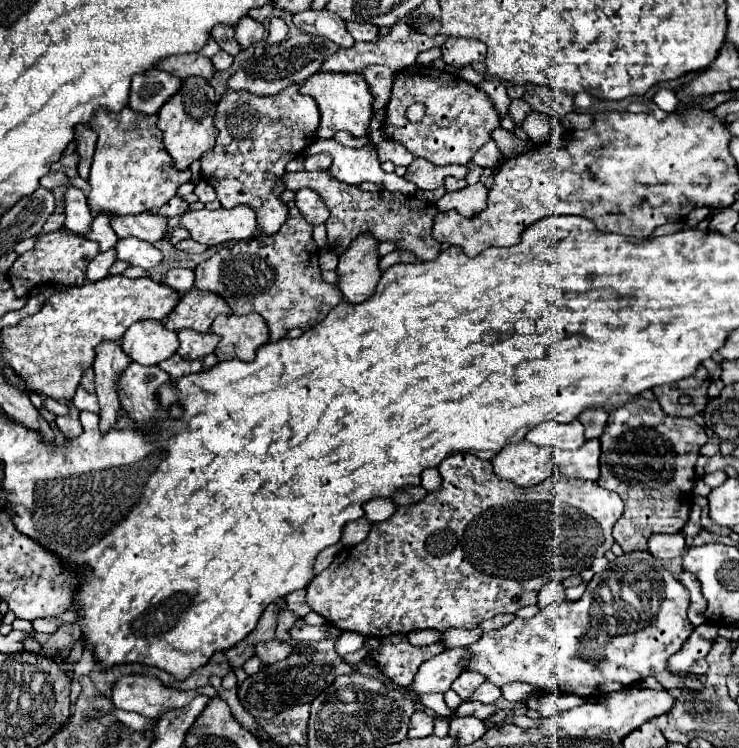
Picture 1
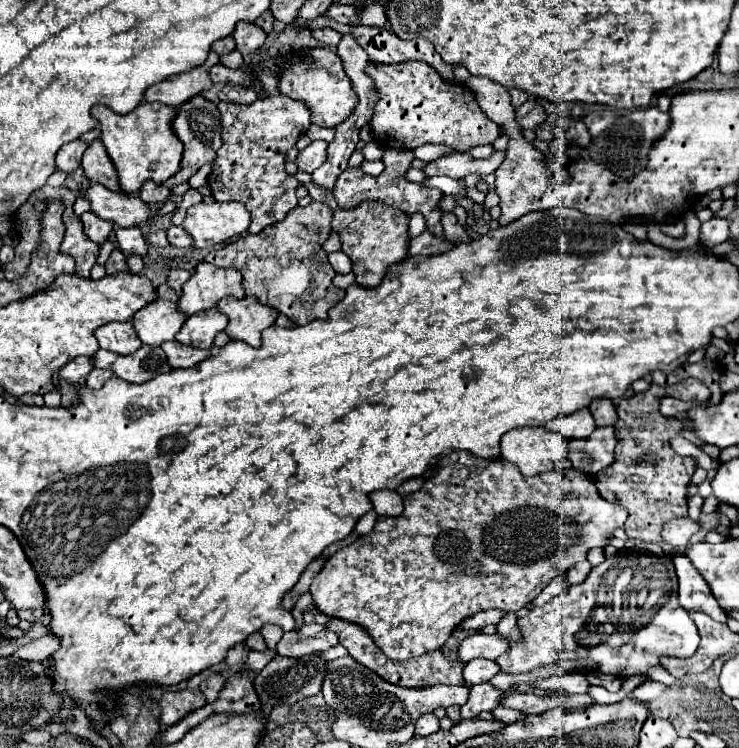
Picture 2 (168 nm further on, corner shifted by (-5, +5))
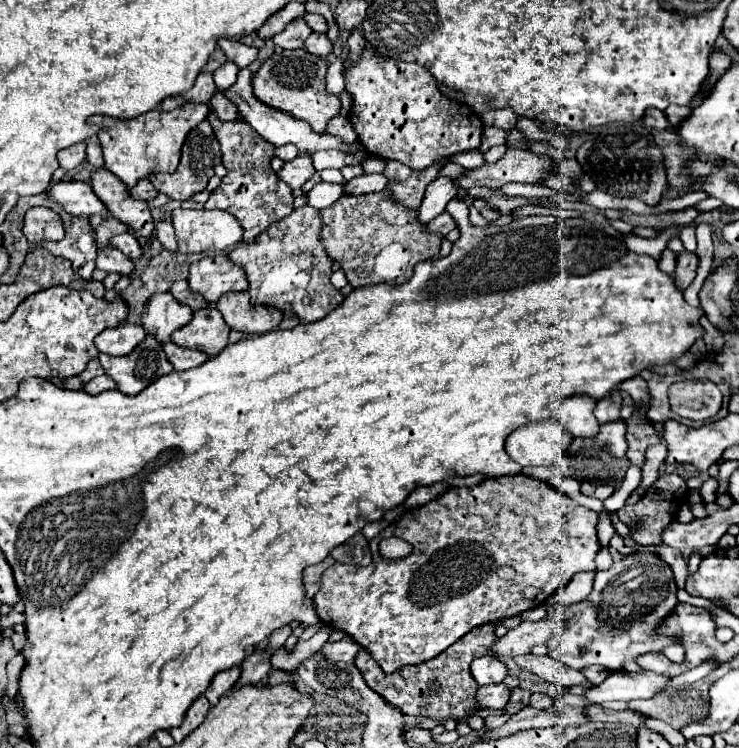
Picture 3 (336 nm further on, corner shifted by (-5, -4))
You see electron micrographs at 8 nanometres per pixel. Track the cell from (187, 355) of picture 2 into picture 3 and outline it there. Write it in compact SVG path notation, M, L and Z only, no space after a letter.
M165 343L163 345L165 349L165 355L169 359L169 363L177 369L177 371L187 371L187 369L193 369L193 367L199 367L201 363L207 361L207 355L201 353L201 351L193 351L193 349L181 349L177 347L175 343Z

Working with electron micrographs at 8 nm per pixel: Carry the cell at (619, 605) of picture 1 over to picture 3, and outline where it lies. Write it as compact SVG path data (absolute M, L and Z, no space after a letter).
M637 551L635 555L625 557L621 563L615 563L611 569L597 571L595 587L585 601L569 605L569 607L553 605L547 609L545 619L553 619L553 621L563 623L561 631L555 633L547 641L549 657L557 659L559 663L563 663L571 669L583 669L583 667L599 663L599 665L607 667L609 671L619 671L619 669L623 669L623 663L637 661L637 657L641 657L645 653L663 653L671 645L681 645L679 637L659 635L661 623L673 613L677 603L679 603L677 601L677 587L675 587L673 571L669 569L669 565L665 565L655 553Z

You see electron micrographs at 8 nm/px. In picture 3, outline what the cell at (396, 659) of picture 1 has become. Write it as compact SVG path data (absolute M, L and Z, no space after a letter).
M481 625L481 627L469 631L465 637L461 637L461 641L453 643L449 649L445 649L441 655L437 655L429 663L407 665L395 673L385 673L373 661L373 657L365 649L361 649L355 657L355 665L363 673L367 685L371 689L375 689L381 697L385 697L391 705L399 707L403 713L425 715L425 717L431 717L437 721L461 719L477 709L477 703L475 703L477 683L473 683L469 665L475 657L485 655L485 649L489 649L489 645L493 641L495 641L495 627Z

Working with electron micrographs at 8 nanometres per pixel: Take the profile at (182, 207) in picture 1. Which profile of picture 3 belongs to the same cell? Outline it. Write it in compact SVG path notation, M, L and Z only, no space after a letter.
M149 179L139 181L133 189L129 189L129 193L131 193L131 197L133 197L133 199L143 199L143 201L155 199L155 197L159 195L159 193L155 191L155 187L151 185L151 181L149 181Z

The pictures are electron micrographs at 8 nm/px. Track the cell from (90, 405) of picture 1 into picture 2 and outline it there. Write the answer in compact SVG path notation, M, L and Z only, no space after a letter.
M94 368L87 377L86 386L92 390L99 390L103 384L113 376L113 372Z

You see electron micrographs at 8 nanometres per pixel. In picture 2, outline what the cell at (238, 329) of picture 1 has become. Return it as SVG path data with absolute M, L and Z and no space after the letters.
M233 296L221 298L221 304L217 304L217 308L229 318L229 326L225 332L233 340L243 340L253 346L261 344L261 332L273 326L279 316L275 308L261 304L253 296L243 296L239 300Z

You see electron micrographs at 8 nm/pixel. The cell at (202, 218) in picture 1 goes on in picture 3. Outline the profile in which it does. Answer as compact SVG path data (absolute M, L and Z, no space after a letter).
M175 209L171 223L175 227L179 253L225 251L243 239L243 227L225 211Z

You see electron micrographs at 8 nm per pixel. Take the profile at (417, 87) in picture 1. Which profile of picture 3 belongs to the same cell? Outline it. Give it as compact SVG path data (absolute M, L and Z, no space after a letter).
M365 49L363 59L343 73L345 89L353 97L351 123L359 135L359 143L373 155L381 159L395 159L411 169L425 169L443 157L451 157L461 151L471 151L481 145L483 123L475 111L455 99L449 99L439 93L435 77L419 63L405 63L397 59L381 59L373 51Z

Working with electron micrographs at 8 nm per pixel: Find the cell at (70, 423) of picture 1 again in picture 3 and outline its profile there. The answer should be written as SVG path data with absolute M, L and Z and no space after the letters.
M93 359L89 365L87 365L87 369L79 375L81 377L81 381L83 383L87 383L91 377L95 377L95 375L101 375L103 373L103 369L101 369L101 363L99 363L99 359Z

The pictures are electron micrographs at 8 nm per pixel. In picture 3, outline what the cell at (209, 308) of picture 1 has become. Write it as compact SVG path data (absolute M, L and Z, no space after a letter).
M211 255L191 263L189 273L189 289L199 293L207 305L215 305L217 299L229 291L247 291L247 277L243 269L227 261L227 255Z

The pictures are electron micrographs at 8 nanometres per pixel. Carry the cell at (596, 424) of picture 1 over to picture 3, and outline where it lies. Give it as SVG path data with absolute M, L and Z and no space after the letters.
M613 393L613 397L605 397L605 401L599 401L595 407L595 417L599 423L611 423L619 421L619 409L621 409L621 393Z

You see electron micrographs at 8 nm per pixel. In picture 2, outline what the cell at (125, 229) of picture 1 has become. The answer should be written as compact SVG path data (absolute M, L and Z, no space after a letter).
M91 184L85 190L85 200L91 204L93 214L105 220L113 220L117 228L141 226L151 218L151 210L147 208L145 202L139 200L139 196L119 194L107 190L101 184Z

